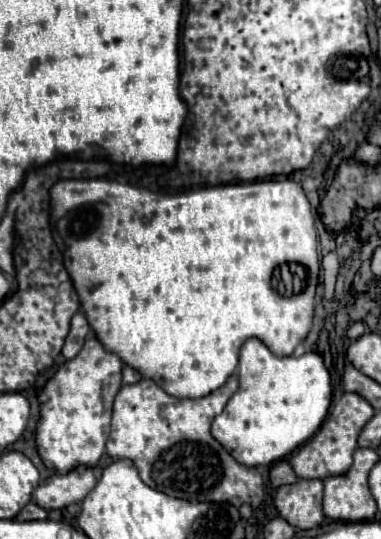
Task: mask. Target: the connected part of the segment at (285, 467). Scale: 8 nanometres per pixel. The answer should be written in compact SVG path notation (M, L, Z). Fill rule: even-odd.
M277 461L277 463L271 467L269 481L271 481L273 487L281 487L281 485L295 483L295 481L297 481L297 475L295 475L295 471L291 469L291 465L289 465L287 461Z

